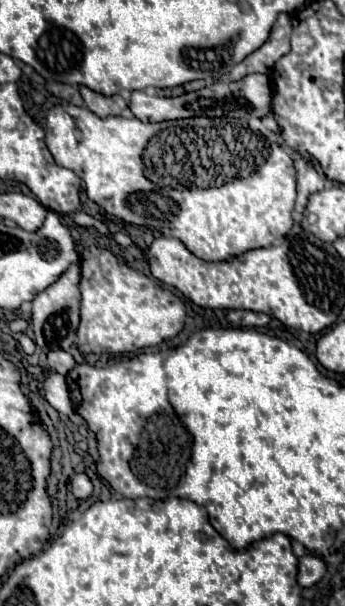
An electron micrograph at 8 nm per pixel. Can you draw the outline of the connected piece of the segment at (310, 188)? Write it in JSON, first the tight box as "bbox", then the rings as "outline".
{"bbox":[295,158,325,214],"outline":[[[303,158],[295,160],[295,168],[297,168],[297,204],[295,204],[295,210],[303,214],[309,196],[317,190],[323,190],[325,180],[315,170],[315,166]]]}

